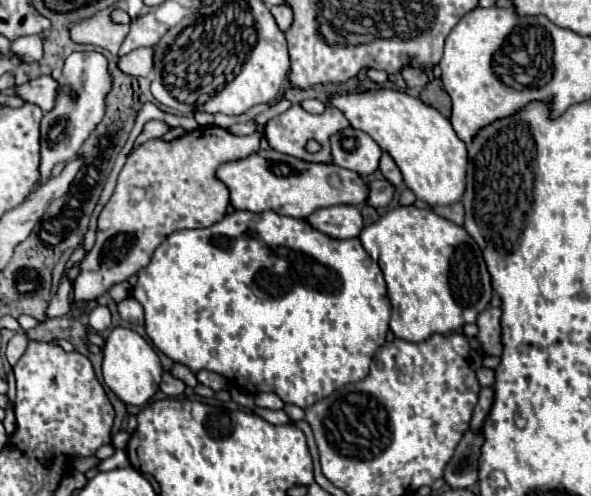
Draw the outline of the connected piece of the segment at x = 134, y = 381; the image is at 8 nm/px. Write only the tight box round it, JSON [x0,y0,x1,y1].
[103,326,163,406]

